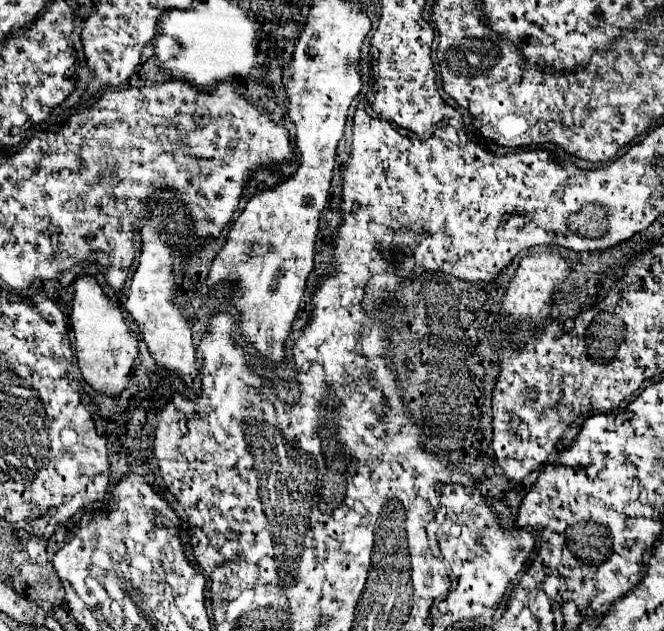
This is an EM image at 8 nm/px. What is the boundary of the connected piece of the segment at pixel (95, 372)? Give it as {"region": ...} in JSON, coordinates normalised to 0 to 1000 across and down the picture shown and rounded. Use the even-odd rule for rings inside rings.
{"region":[[[127,429],[111,445],[111,477],[108,477],[108,525],[111,525],[111,556],[123,597],[148,620],[178,626],[196,601],[199,585],[208,569],[208,537],[187,502],[178,480],[172,480],[151,455],[145,436]]]}

